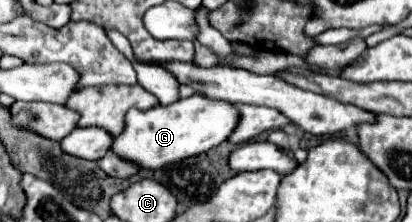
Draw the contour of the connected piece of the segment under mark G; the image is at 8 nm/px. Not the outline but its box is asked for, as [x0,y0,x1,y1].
[112,95,238,169]

